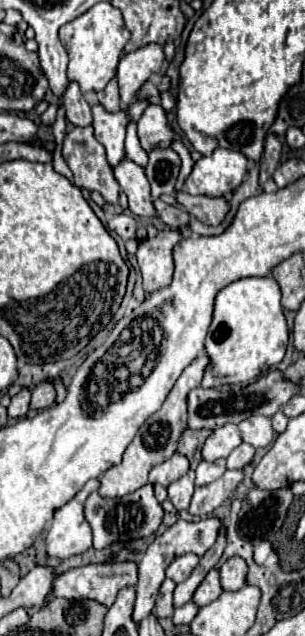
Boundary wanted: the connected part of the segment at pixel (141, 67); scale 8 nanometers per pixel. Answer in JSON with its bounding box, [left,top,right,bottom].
[117,43,165,103]

